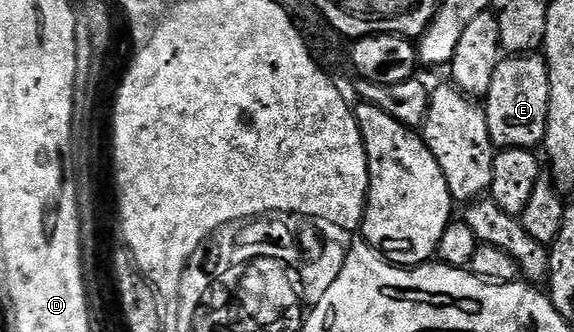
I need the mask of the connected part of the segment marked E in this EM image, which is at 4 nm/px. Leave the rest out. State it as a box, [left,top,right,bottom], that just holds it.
[484,54,548,148]

